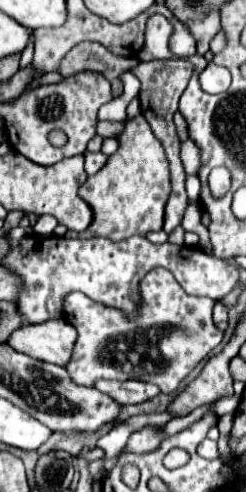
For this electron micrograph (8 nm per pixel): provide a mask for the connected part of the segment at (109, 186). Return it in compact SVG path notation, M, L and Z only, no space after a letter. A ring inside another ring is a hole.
M142 116L126 122L126 128L118 136L118 142L120 148L108 158L104 170L88 176L88 180L80 188L80 196L92 206L96 218L90 226L90 236L76 234L76 238L102 236L112 242L122 242L130 236L146 236L148 232L162 230L164 208L172 192L164 146Z

